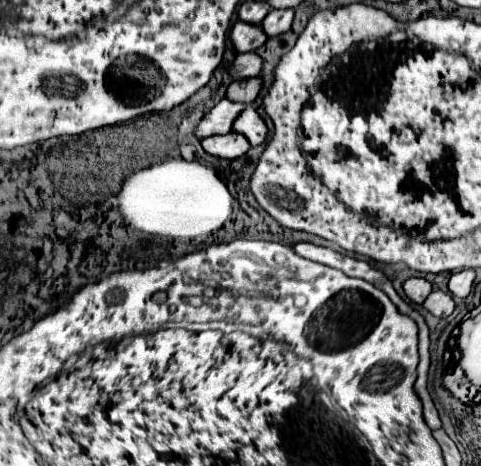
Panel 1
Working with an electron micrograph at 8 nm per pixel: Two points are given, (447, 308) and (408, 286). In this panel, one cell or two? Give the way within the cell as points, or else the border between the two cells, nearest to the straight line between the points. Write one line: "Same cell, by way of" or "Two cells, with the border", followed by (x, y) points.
Two cells, with the border (422, 304), (425, 302), (425, 299), (431, 294), (431, 291), (436, 286)

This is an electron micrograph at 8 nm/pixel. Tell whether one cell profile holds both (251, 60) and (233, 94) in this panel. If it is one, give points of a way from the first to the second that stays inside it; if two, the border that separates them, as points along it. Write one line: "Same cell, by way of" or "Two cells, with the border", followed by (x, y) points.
Two cells, with the border (232, 80), (247, 80), (250, 78), (261, 76)

